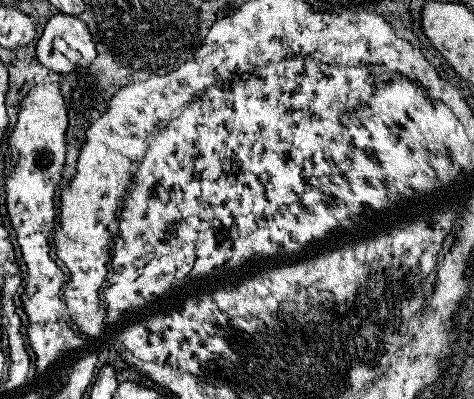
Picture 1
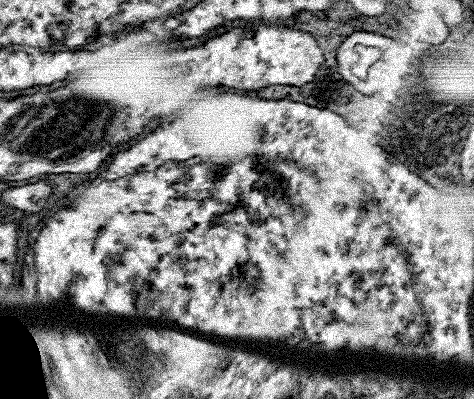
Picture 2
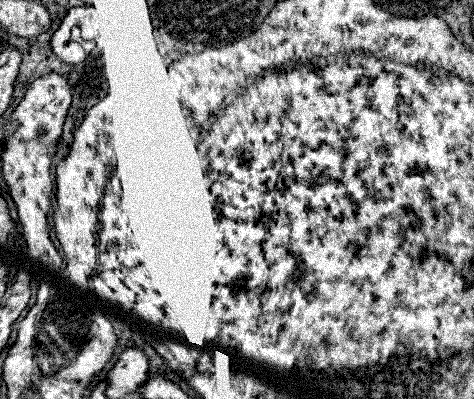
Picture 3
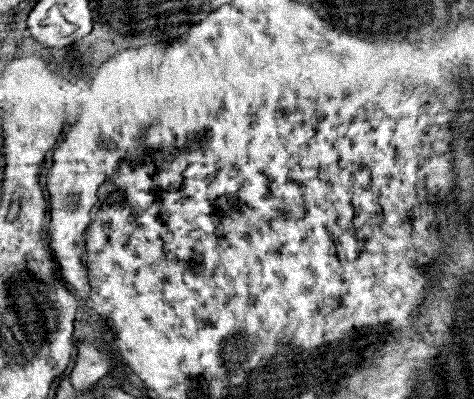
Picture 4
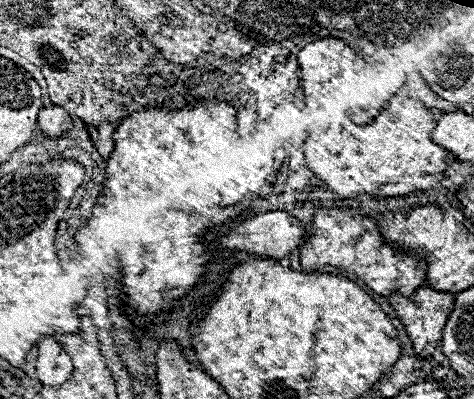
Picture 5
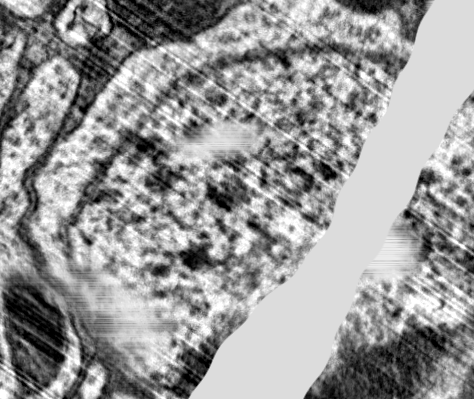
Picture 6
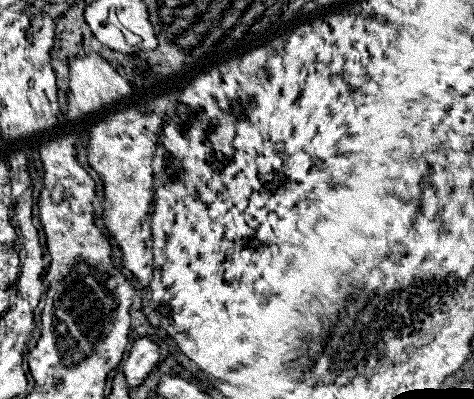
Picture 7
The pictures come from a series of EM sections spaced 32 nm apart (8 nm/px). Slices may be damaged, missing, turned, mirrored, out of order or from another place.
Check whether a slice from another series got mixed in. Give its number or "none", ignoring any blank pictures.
5

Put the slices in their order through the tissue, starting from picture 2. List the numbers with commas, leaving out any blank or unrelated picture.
2, 4, 7, 6, 3, 1

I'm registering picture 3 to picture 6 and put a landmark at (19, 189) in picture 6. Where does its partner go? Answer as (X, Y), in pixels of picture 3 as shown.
(48, 244)

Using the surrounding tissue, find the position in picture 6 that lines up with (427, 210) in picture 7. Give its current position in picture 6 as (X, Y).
(421, 274)

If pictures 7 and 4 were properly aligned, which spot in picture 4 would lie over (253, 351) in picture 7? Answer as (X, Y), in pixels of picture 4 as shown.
(186, 372)

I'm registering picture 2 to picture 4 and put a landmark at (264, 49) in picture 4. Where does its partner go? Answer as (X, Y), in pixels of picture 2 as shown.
(420, 252)

